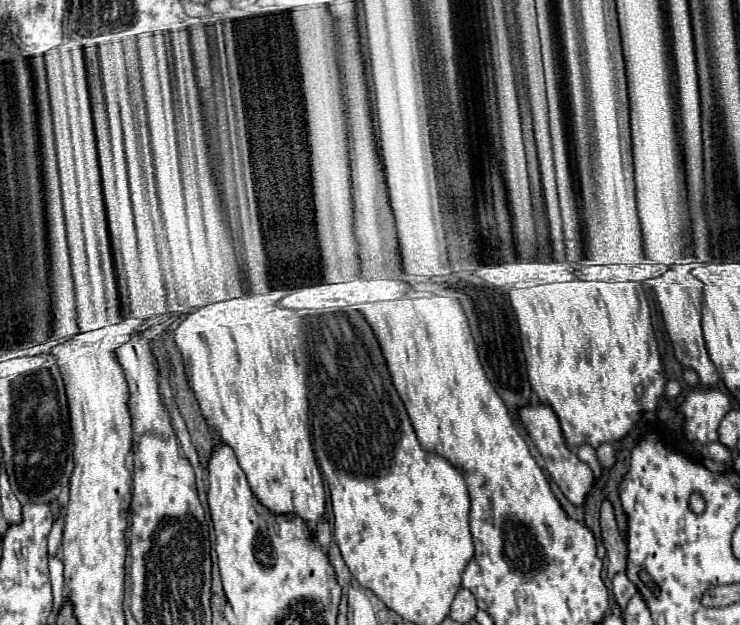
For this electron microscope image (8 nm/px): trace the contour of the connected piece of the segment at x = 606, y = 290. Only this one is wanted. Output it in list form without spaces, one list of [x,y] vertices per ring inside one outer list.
[[[575,279],[569,283],[549,283],[531,289],[511,289],[509,297],[521,331],[531,389],[539,401],[553,405],[569,447],[587,443],[597,449],[603,443],[621,441],[642,416],[650,423],[656,421],[655,409],[666,378],[653,335],[649,303],[641,283]]]

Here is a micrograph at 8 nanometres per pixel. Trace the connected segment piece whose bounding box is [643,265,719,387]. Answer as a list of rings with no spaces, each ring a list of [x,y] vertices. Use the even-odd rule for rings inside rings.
[[[671,265],[663,275],[655,279],[647,279],[643,285],[651,287],[657,295],[657,301],[661,305],[665,329],[671,337],[675,357],[683,367],[691,367],[697,371],[703,387],[713,387],[719,381],[719,373],[715,365],[709,359],[709,353],[705,349],[705,339],[701,331],[701,301],[703,301],[703,283],[691,275],[693,265]]]

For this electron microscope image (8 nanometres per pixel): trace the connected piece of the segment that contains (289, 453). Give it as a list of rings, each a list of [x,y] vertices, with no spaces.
[[[243,295],[211,303],[181,321],[175,329],[175,343],[183,355],[189,385],[197,395],[209,427],[235,451],[257,499],[273,513],[299,515],[315,531],[317,519],[325,513],[325,489],[311,447],[307,385],[297,361],[301,341],[293,321],[273,321],[273,317],[293,317],[293,311],[273,305],[267,295]]]

